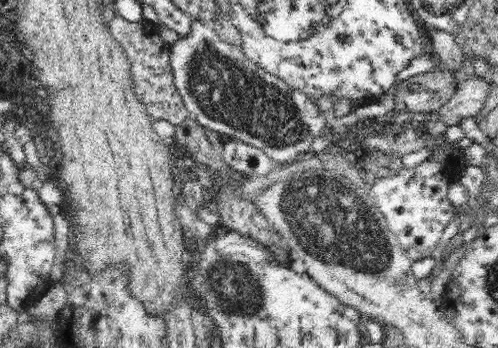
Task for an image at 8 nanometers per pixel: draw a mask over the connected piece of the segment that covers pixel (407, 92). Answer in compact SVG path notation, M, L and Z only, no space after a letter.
M443 68L420 72L398 85L395 108L399 113L430 113L440 109L458 90L454 71Z

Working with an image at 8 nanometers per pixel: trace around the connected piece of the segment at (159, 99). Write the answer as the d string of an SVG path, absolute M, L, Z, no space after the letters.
M121 14L109 22L112 34L119 40L128 53L132 63L132 74L135 80L135 93L146 105L154 121L166 120L175 127L181 125L186 118L194 118L194 114L186 107L184 99L175 83L175 74L171 65L172 44L166 42L158 35L157 23L150 20L132 22L126 20Z

